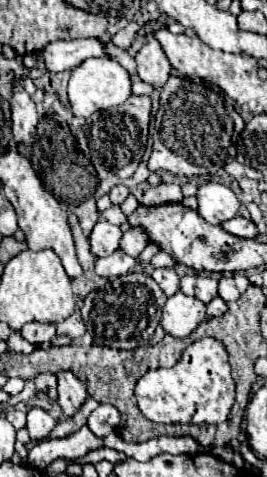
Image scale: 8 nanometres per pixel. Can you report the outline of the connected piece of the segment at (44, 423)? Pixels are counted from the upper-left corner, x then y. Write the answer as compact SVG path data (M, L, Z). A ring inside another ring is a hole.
M33 408L27 412L27 430L29 430L31 440L35 440L35 442L45 440L55 426L57 426L57 422L51 418L49 412L45 412L41 408Z

